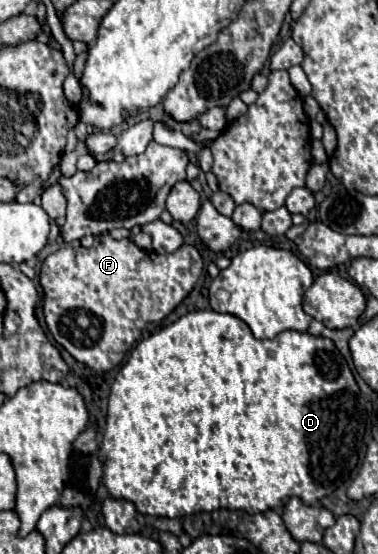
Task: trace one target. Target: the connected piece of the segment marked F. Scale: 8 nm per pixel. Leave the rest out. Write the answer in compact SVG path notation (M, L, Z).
M103 233L103 235L97 235L95 237L95 243L93 247L85 249L85 247L61 247L59 251L51 253L45 261L43 261L43 267L41 267L41 273L39 273L39 281L41 281L41 287L45 291L45 297L43 297L43 313L45 313L45 321L47 321L47 327L53 335L53 339L63 345L77 361L89 365L91 369L97 369L97 371L109 371L113 369L115 365L119 365L123 362L123 357L127 351L131 351L137 343L137 339L141 337L141 331L145 329L147 323L155 323L155 321L163 321L193 289L193 285L197 283L199 275L201 275L201 269L203 269L203 259L199 255L199 251L195 247L189 247L189 245L183 245L181 249L177 249L175 253L169 253L169 255L157 255L155 251L143 251L139 249L131 239L111 239L109 233Z

